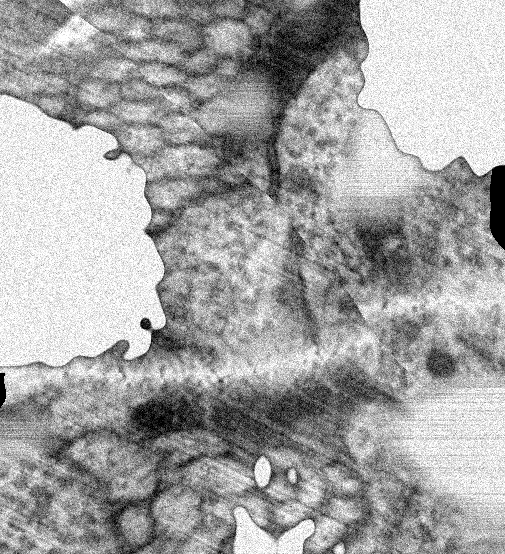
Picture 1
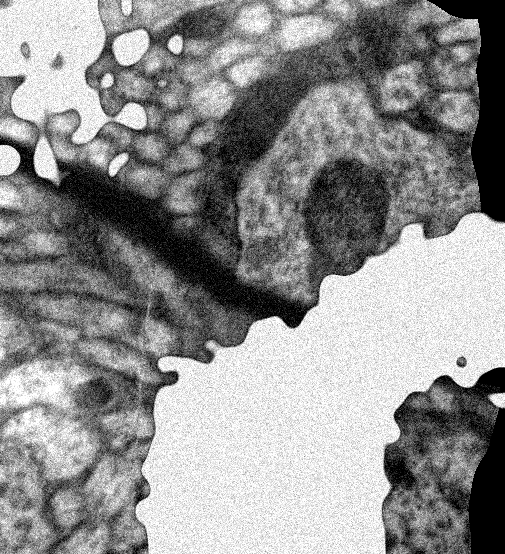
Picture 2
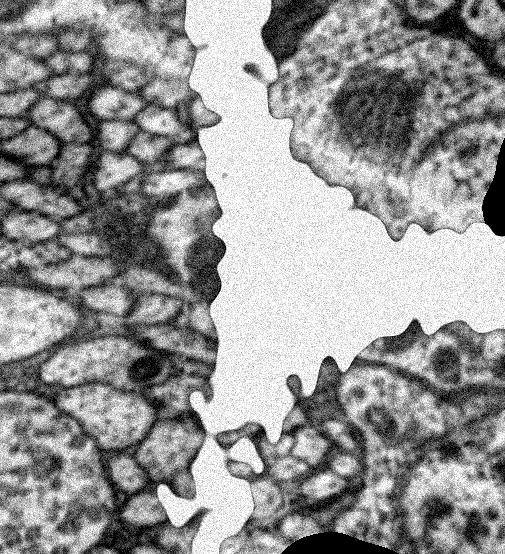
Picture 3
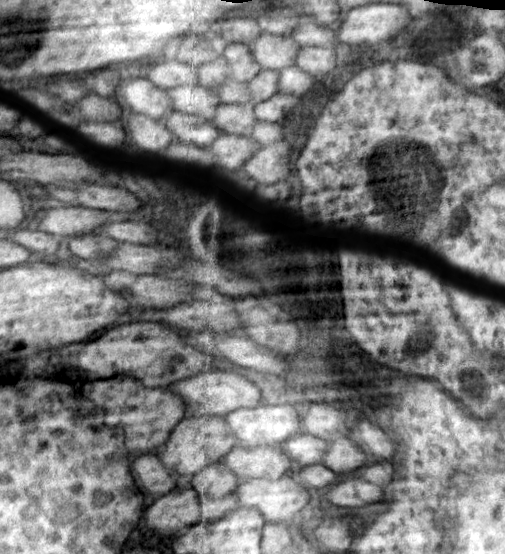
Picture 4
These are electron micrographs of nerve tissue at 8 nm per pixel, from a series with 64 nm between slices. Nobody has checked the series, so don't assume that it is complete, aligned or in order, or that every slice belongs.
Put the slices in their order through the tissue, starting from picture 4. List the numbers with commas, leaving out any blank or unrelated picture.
4, 3, 2, 1

